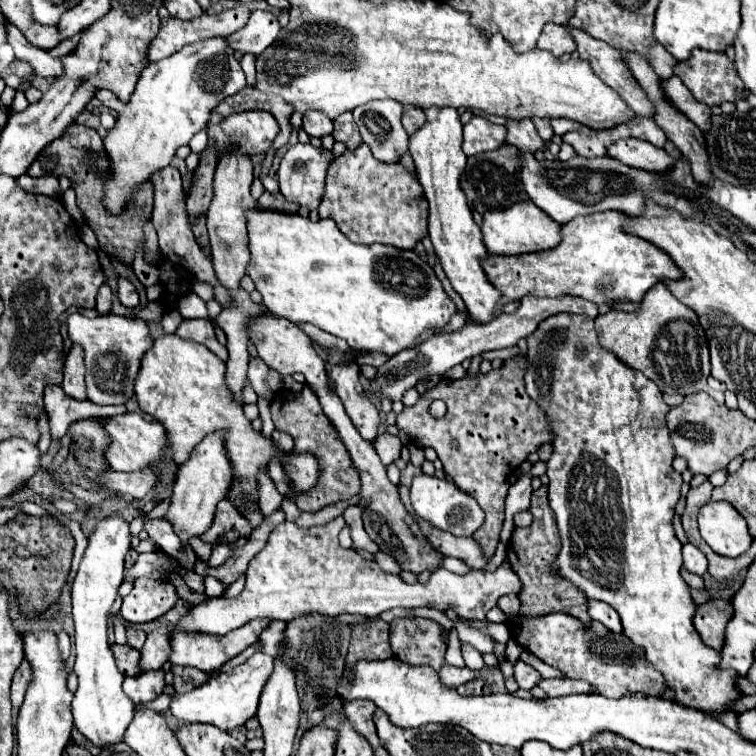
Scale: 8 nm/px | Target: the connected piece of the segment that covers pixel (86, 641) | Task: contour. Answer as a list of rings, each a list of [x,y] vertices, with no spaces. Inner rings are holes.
[[[121,513],[105,515],[89,537],[89,545],[81,559],[79,571],[73,581],[73,621],[75,621],[75,673],[79,677],[79,687],[73,699],[73,721],[75,727],[99,747],[109,743],[119,743],[127,725],[133,719],[135,705],[123,693],[121,683],[125,675],[117,669],[115,657],[107,643],[107,619],[109,611],[117,599],[117,589],[123,583],[125,555],[131,549],[131,529],[129,521]]]

